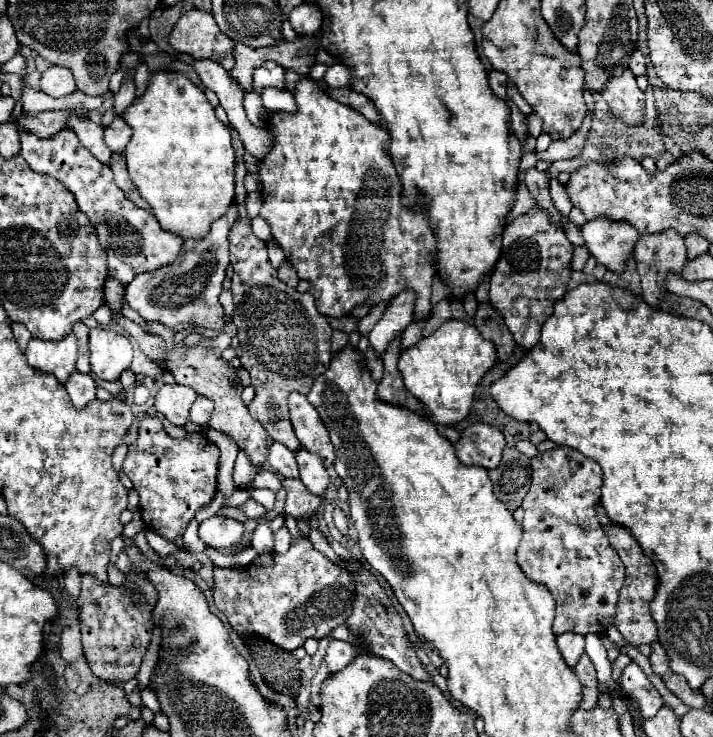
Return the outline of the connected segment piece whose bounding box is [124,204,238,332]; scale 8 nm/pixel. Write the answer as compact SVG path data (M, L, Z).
M236 204L232 210L216 220L204 240L186 240L180 258L172 266L164 266L160 270L140 274L134 278L126 292L124 300L134 308L146 322L158 322L172 330L188 330L192 326L194 332L216 332L224 328L224 310L218 302L222 292L222 280L228 260L228 232L232 222L236 220Z

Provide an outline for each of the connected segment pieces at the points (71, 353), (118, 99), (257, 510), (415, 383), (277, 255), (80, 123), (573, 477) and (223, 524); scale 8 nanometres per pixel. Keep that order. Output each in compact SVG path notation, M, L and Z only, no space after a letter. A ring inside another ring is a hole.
M66 334L58 342L32 338L24 354L34 368L54 374L58 382L64 384L68 376L76 370L76 350L76 338L72 334Z
M128 78L124 84L122 84L122 88L120 88L120 92L114 96L114 112L118 114L118 116L122 116L124 112L124 108L128 108L132 102L134 102L134 80L132 78Z
M246 500L242 506L238 506L244 514L246 514L246 518L262 518L264 514L266 514L266 510L258 504L258 502L254 502L254 500Z
M452 318L452 320L444 322L432 336L422 338L414 348L404 350L400 356L400 362L398 362L398 370L402 374L406 390L424 404L428 420L434 422L436 426L454 426L470 414L476 386L478 386L480 378L494 366L494 362L496 362L494 344L490 340L484 340L482 334L468 322Z
M268 240L266 246L268 246L268 254L270 254L270 264L272 264L274 268L278 268L278 266L286 260L286 258L284 258L284 252L280 250L280 246L276 246L274 240Z
M72 116L68 120L70 128L76 132L76 136L80 138L80 142L96 156L96 160L100 160L102 164L110 164L112 162L112 150L104 144L104 128L100 124L94 124L92 120L86 120L86 118L78 118L78 116Z
M556 446L550 452L538 454L530 460L532 466L532 486L524 498L524 520L522 520L522 542L518 548L518 566L524 570L526 578L536 584L542 584L550 590L556 600L556 616L554 616L554 634L576 632L576 634L606 634L612 626L618 590L624 582L624 564L618 552L612 548L598 516L596 508L600 504L600 488L602 488L602 470L584 454Z
M208 518L198 526L200 540L216 550L232 550L244 538L244 526L232 518Z

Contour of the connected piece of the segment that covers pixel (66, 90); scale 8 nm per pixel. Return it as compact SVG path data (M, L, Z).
M50 66L46 72L40 74L40 90L52 98L72 94L76 90L72 72L64 66Z

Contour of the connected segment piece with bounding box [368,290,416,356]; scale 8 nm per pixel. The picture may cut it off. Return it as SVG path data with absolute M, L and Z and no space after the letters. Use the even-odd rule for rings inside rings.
M404 290L398 294L398 298L394 298L390 302L390 306L386 308L384 316L380 318L380 322L374 326L374 330L368 334L368 342L370 348L382 356L388 348L388 344L406 330L406 326L412 322L414 318L414 298L416 294L412 290Z

